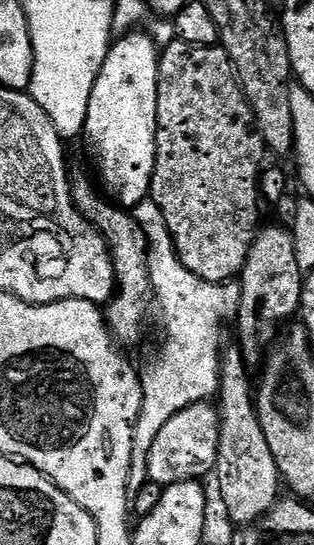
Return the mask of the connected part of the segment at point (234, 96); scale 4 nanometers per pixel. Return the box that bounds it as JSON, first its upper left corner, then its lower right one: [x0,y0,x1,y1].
[149,39,264,285]

